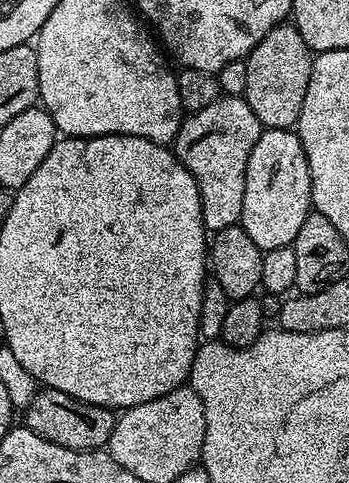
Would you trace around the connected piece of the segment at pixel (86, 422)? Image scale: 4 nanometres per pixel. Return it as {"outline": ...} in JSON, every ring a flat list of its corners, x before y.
{"outline":[[43,387,37,388,28,405,22,409,22,415,23,424,34,431,34,435,42,435,42,439,58,443,58,447,87,453,103,450,107,446,117,418,111,409,103,409,101,405,91,405,70,395,62,395,62,391]]}

